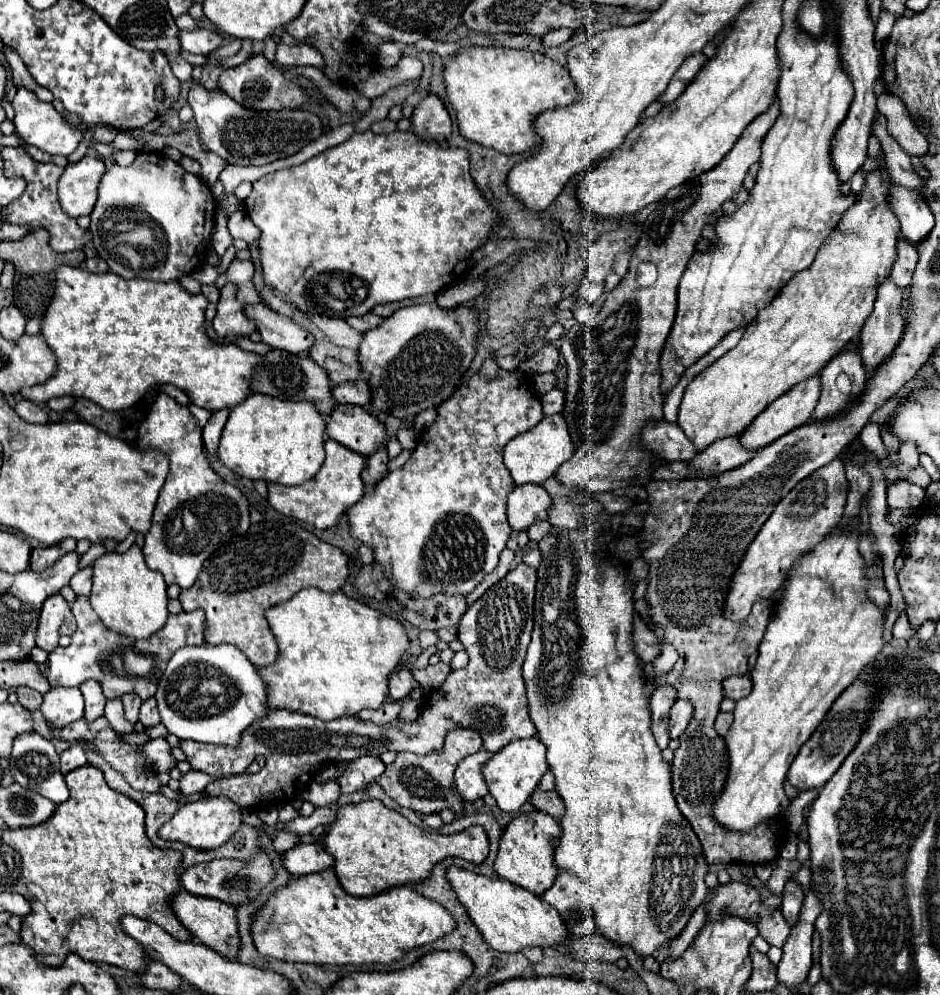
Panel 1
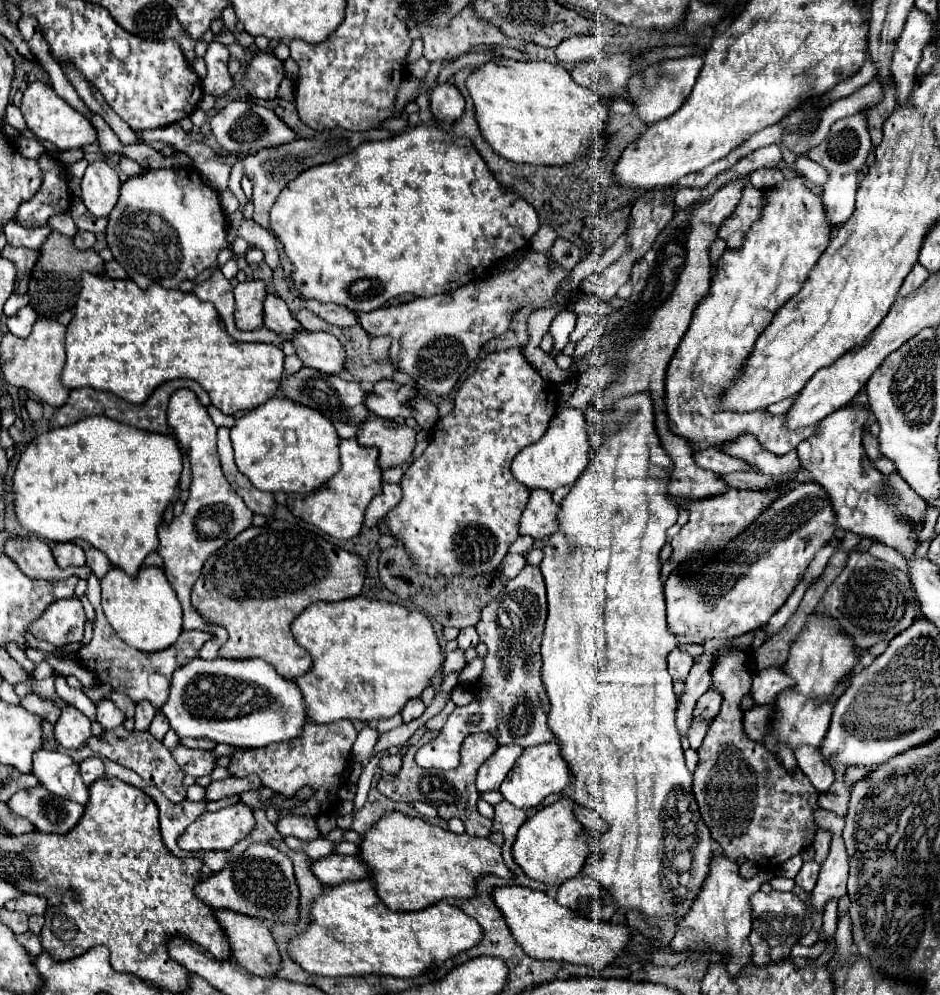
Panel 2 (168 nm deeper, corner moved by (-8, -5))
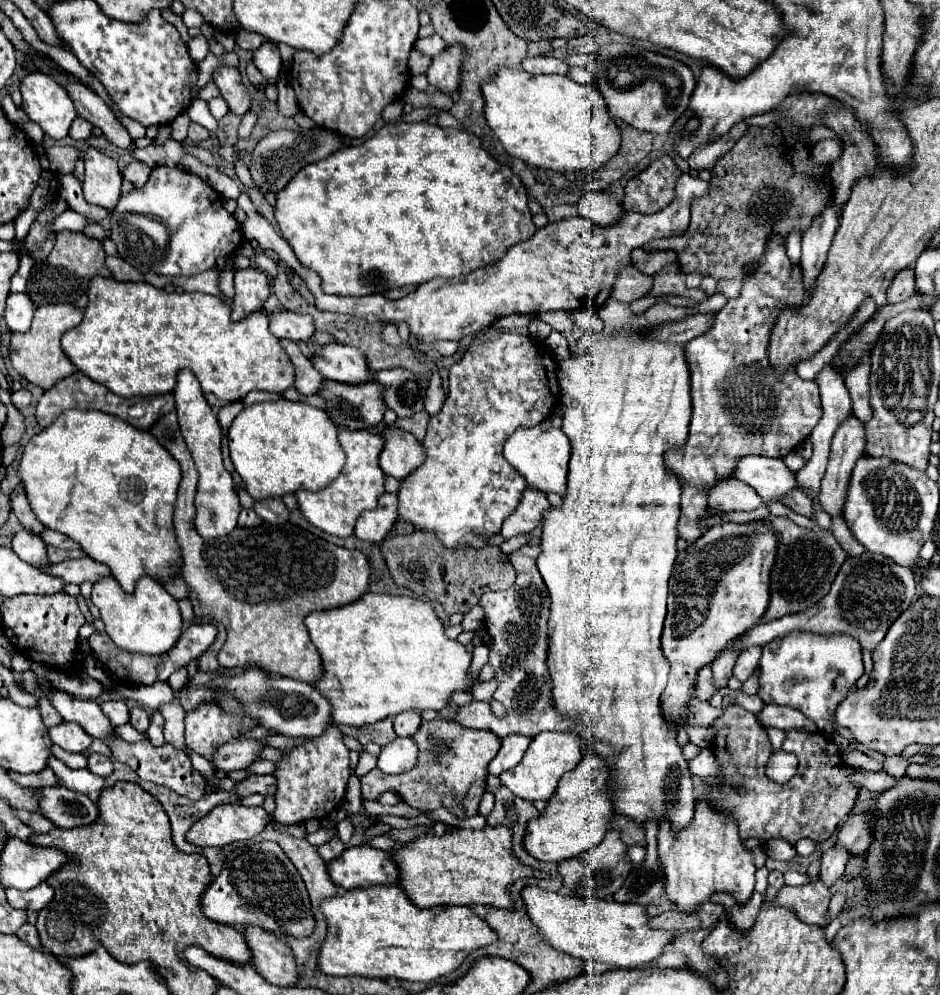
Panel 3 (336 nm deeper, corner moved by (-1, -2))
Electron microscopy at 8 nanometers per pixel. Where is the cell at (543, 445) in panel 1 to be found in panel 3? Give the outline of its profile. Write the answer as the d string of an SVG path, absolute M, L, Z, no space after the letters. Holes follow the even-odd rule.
M553 412L549 418L545 418L535 428L519 428L507 442L505 442L505 460L527 480L531 488L537 488L541 492L555 492L565 494L565 482L567 482L567 466L571 458L571 442L561 430L561 416Z

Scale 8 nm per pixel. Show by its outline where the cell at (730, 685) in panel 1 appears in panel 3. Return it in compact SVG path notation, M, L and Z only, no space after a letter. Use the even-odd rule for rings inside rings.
M791 634L789 638L775 638L769 646L763 646L761 656L761 678L759 678L759 692L757 696L765 704L775 706L791 706L801 710L809 720L813 720L819 728L819 734L833 732L833 712L837 704L845 698L851 686L863 674L861 662L861 646L853 642L853 638L825 638L823 644L815 646L799 646L807 654L805 658L793 658Z

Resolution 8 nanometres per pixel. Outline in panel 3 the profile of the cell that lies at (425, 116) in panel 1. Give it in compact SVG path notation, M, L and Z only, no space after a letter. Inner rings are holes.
M451 46L433 58L433 64L427 70L427 80L431 86L451 96L459 88L459 68L461 50L457 50L457 46Z

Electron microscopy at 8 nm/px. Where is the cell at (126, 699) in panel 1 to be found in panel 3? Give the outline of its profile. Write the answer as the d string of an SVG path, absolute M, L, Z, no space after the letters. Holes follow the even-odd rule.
M135 706L135 708L131 708L129 714L131 714L129 724L131 724L135 730L139 730L139 732L145 734L145 730L147 730L147 726L149 726L149 712L143 710L141 706Z

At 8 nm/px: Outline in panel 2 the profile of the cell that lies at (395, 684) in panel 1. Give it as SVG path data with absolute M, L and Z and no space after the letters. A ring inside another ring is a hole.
M412 699L412 701L408 701L408 705L402 709L402 719L404 719L404 723L410 723L410 721L414 721L414 719L418 719L422 713L424 713L424 703L422 703L422 699Z

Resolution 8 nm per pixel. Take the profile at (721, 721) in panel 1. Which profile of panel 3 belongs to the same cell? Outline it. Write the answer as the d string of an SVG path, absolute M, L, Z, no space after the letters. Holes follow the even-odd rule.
M763 706L763 710L757 714L757 720L765 728L779 728L779 730L803 730L811 732L811 722L805 718L799 710L785 708L785 706Z

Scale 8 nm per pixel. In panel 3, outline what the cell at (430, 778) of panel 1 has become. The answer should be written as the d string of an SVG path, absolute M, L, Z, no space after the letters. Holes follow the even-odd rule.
M435 718L433 722L423 722L419 726L419 730L413 736L415 744L419 746L419 758L417 764L397 776L389 776L383 774L379 768L373 768L371 772L367 772L361 778L361 794L365 800L377 800L383 792L397 792L403 802L407 802L409 806L421 810L421 812L429 812L435 810L439 806L447 806L447 802L455 802L453 812L459 820L471 818L477 814L479 810L479 802L481 796L485 792L485 780L487 780L487 762L491 762L501 746L501 740L489 732L489 730L469 730L469 728L461 728L457 722L453 720L439 720ZM431 736L439 736L443 740L447 740L449 750L445 752L443 760L437 764L429 758L427 754L427 744ZM429 784L435 784L435 788L431 788Z

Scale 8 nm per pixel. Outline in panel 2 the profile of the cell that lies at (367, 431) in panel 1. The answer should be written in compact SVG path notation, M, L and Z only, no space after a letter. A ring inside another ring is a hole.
M370 415L360 427L358 443L366 447L376 447L380 451L378 465L382 469L402 467L406 469L412 459L412 449L416 443L416 431L408 425L396 425L390 419L380 419Z

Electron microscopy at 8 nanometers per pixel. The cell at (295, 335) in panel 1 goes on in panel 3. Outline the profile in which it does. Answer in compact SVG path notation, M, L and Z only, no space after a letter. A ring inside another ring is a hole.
M337 342L319 346L311 362L323 378L333 378L337 382L365 382L369 378L365 356L353 346Z

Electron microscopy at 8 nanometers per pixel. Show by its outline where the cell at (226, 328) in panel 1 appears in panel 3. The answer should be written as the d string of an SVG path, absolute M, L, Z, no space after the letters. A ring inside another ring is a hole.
M257 268L237 270L235 272L235 296L231 304L231 320L239 322L253 312L263 308L263 302L269 296L269 280L265 272Z

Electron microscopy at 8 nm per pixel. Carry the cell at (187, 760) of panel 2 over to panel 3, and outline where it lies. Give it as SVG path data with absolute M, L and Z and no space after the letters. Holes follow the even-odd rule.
M229 740L225 746L219 746L213 756L211 756L211 766L215 770L243 770L245 766L249 766L257 752L261 750L261 742L259 740Z

